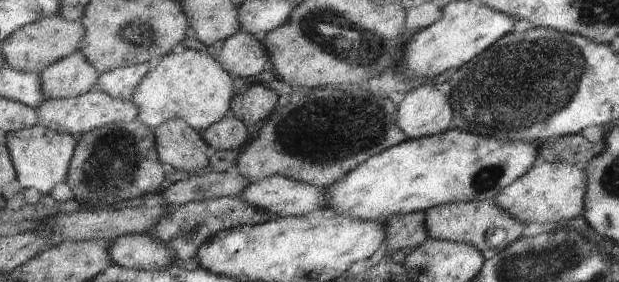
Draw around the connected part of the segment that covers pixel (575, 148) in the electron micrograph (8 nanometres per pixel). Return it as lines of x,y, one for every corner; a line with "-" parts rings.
602,132
599,141
587,141
581,135
549,138
541,141
537,160
583,165
602,150
602,139

